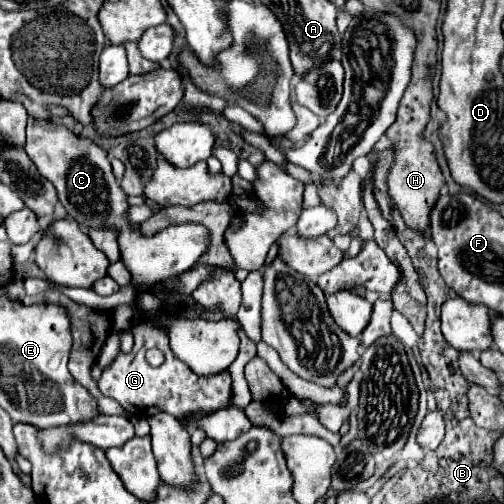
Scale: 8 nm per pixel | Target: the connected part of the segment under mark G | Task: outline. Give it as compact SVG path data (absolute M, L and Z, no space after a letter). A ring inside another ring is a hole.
M142 322L132 326L132 332L134 332L134 348L130 352L118 352L118 356L112 360L112 364L104 368L97 382L104 396L116 400L132 416L140 415L144 407L146 419L166 410L178 420L186 420L188 416L200 410L218 410L228 406L230 386L232 386L228 370L210 376L198 376L196 372L192 372L192 368L188 368L182 360L174 356L166 328ZM150 348L162 350L162 354L166 356L162 366L154 368L146 362L146 352Z

